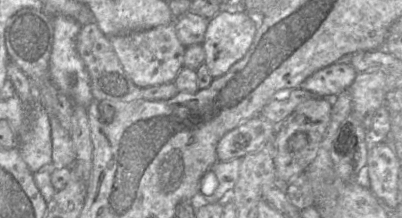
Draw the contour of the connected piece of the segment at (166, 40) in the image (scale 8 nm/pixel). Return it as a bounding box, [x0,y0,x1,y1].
[109,23,186,87]

